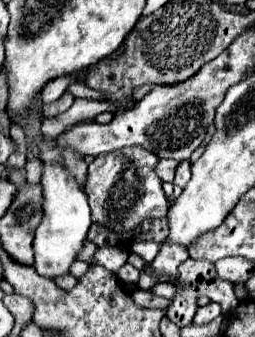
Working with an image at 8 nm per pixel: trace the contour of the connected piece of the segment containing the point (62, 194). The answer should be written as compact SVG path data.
M43 166L43 220L35 230L33 238L33 268L37 274L45 278L59 278L69 274L71 264L77 260L77 254L81 252L87 232L91 228L91 214L89 214L89 204L87 204L87 194L79 188L79 184L67 174L65 168L61 166Z

